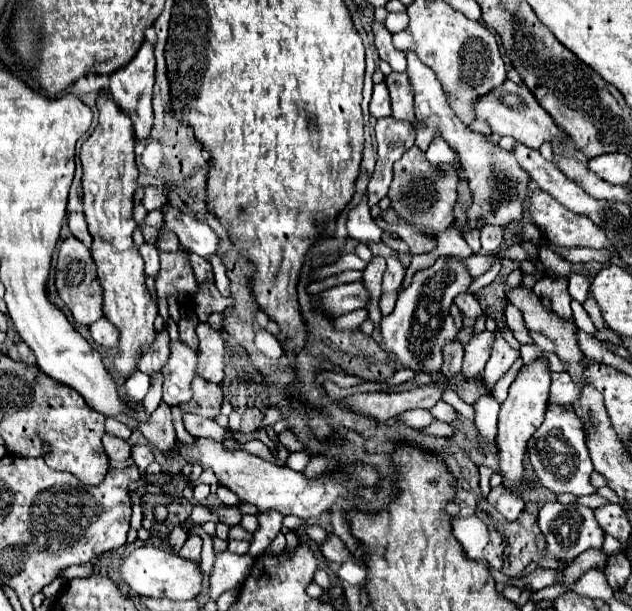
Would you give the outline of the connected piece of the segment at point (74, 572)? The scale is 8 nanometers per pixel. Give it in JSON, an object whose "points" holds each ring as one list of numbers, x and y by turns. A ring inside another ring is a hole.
{"points":[[87,563,85,565,73,565,68,567,65,570,62,570,58,573,57,577,66,579,70,581,74,578,83,578,83,577,89,577,92,574,93,568,91,563]]}

